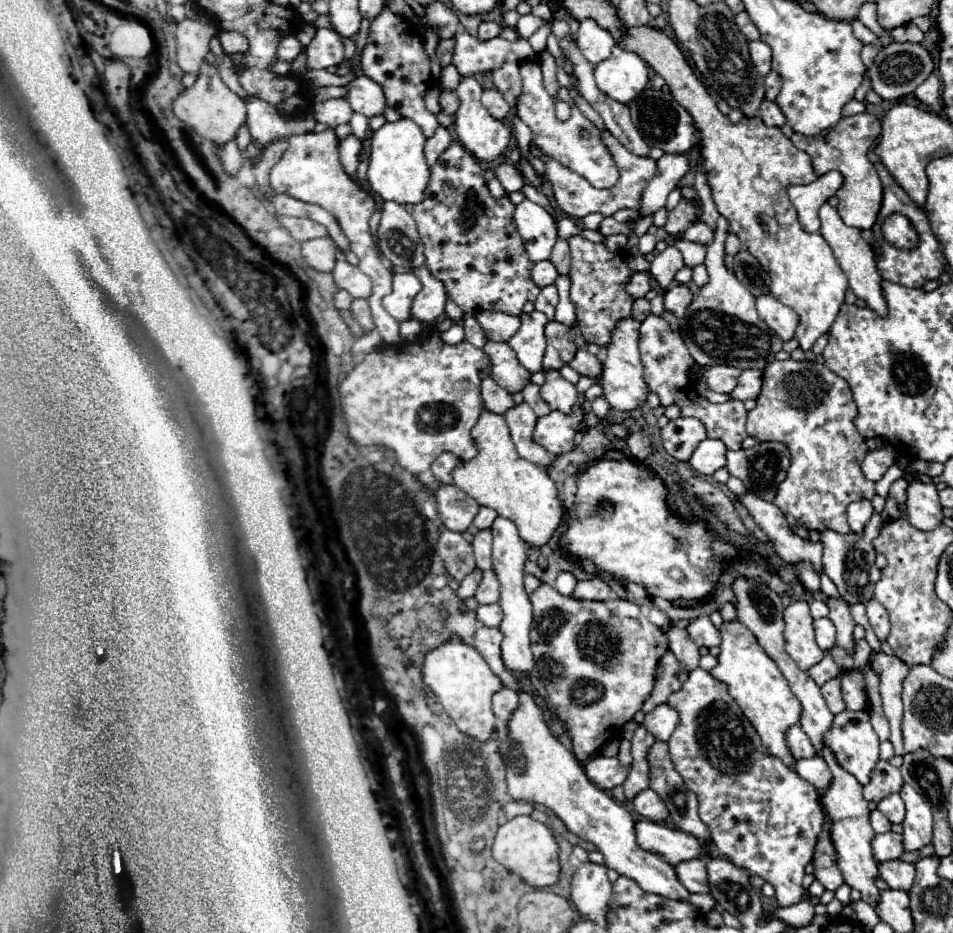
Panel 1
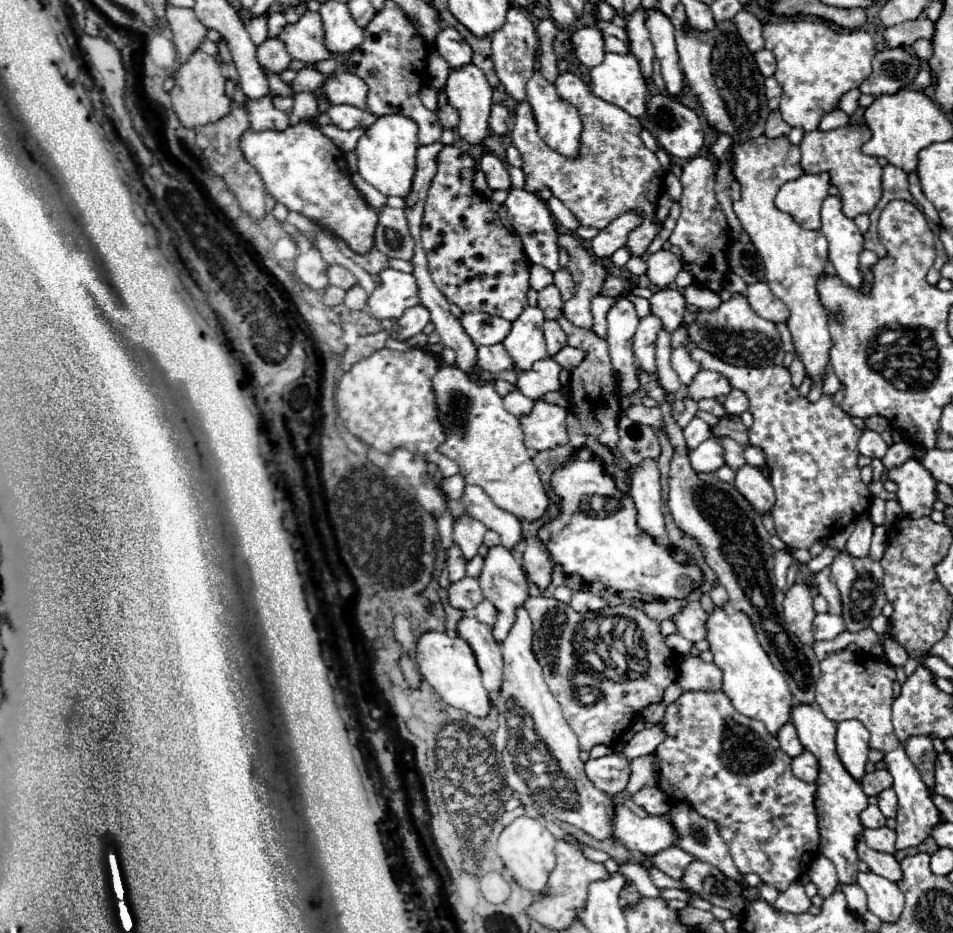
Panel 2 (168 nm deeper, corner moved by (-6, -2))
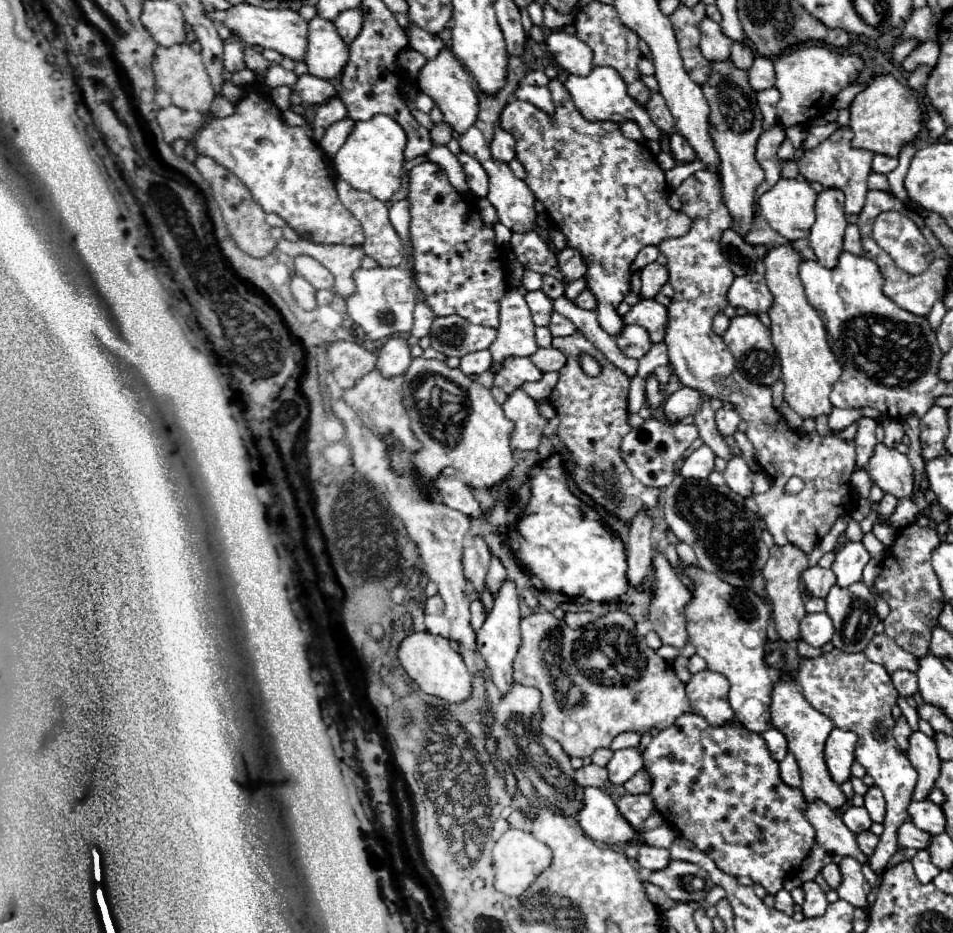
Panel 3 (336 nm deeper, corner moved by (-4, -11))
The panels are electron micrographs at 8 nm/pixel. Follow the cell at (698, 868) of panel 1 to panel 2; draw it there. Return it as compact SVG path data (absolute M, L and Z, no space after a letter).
M671 846L671 848L665 848L663 852L657 852L653 858L653 864L667 876L671 878L681 878L683 876L683 870L689 862L693 862L695 858L687 852L683 852L679 846Z

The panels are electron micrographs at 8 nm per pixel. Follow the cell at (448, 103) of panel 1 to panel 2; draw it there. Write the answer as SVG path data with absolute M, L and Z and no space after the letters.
M443 106L443 108L439 108L437 110L437 118L439 118L439 122L441 122L441 126L443 128L457 128L457 124L459 124L459 114L457 114L457 110L453 108L453 106Z

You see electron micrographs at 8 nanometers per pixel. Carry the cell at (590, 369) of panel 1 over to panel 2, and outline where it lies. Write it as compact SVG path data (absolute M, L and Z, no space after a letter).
M571 346L561 348L561 350L553 356L553 360L555 360L561 368L565 368L565 370L569 370L569 372L571 372L583 358L585 358L585 352L577 350L577 348L571 348Z

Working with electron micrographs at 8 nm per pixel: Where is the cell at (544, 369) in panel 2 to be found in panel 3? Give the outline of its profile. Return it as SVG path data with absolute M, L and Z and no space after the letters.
M509 357L509 361L505 361L501 371L495 375L495 385L501 387L507 395L511 395L525 383L539 381L541 377L543 371L539 371L527 357Z

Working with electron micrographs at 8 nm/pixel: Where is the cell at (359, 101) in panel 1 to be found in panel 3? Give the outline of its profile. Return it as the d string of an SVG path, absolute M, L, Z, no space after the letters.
M301 75L299 81L293 85L293 89L301 95L301 99L307 105L323 105L329 99L337 99L339 91L333 87L331 81L325 81L321 77L313 77L313 75Z

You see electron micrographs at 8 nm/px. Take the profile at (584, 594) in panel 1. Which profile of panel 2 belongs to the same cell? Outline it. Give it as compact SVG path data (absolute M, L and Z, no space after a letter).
M579 590L573 594L573 600L569 602L569 606L575 610L575 612L591 612L591 610L601 610L607 606L607 602L595 594L591 594L589 590Z

